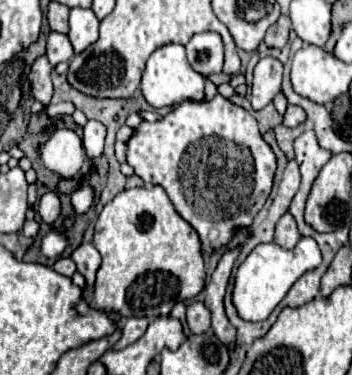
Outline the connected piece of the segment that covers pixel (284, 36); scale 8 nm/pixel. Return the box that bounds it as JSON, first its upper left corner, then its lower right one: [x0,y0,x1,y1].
[266,16,290,48]

